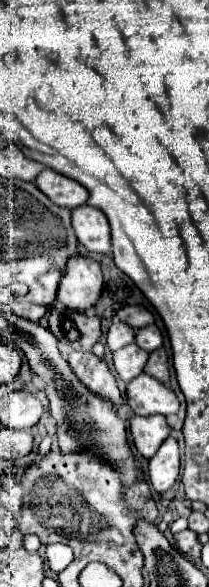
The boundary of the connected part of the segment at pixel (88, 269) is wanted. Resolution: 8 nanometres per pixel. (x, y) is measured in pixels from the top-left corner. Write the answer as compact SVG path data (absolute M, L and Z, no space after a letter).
M85 256L69 260L69 268L61 278L57 300L77 312L87 312L97 304L103 290L103 274L97 262Z

